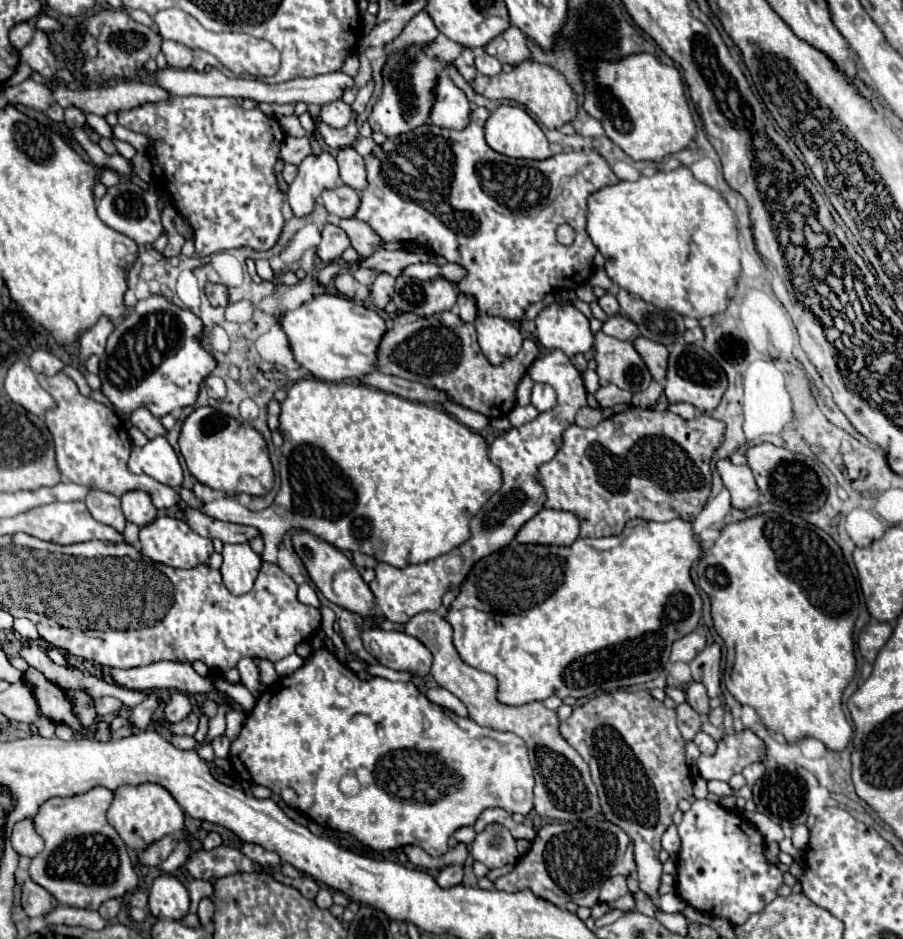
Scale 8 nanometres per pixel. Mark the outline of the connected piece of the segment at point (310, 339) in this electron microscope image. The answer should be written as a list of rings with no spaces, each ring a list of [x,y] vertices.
[[[327,293],[315,295],[295,311],[287,311],[285,317],[279,319],[279,325],[289,339],[295,361],[321,381],[359,379],[373,371],[375,351],[387,329],[385,321],[373,309]]]

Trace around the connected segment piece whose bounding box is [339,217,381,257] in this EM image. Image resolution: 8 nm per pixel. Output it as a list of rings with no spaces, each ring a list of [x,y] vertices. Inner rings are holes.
[[[341,219],[339,227],[347,233],[351,247],[361,255],[361,257],[369,257],[373,251],[379,249],[381,239],[375,237],[375,233],[371,231],[371,227],[359,219]]]

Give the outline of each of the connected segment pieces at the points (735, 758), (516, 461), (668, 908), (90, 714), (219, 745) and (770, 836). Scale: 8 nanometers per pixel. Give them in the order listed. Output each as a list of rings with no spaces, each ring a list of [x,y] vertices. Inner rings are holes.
[[[743,729],[737,733],[725,733],[717,743],[717,751],[713,755],[701,755],[697,759],[699,773],[705,781],[719,779],[729,781],[733,773],[741,773],[743,767],[765,759],[765,743],[753,731]]]
[[[555,349],[545,357],[539,357],[535,365],[527,371],[531,379],[543,381],[551,385],[557,393],[557,405],[549,411],[542,412],[535,421],[525,423],[521,427],[511,427],[503,435],[499,435],[493,445],[489,447],[489,459],[493,465],[501,469],[503,475],[503,485],[497,495],[493,495],[473,519],[471,519],[471,537],[455,547],[453,551],[445,553],[443,557],[419,563],[419,565],[407,565],[405,569],[387,565],[387,563],[377,563],[375,567],[375,579],[369,583],[375,603],[381,609],[381,613],[393,621],[393,623],[407,623],[413,615],[421,611],[439,611],[441,609],[441,597],[447,591],[459,593],[463,581],[467,579],[471,567],[481,561],[483,557],[507,547],[517,531],[527,523],[535,513],[541,511],[543,501],[545,501],[545,491],[541,483],[537,483],[537,465],[549,461],[557,449],[561,447],[561,433],[573,425],[575,413],[587,405],[585,399],[585,387],[581,373],[571,365],[569,357]]]
[[[667,893],[667,895],[661,895],[657,899],[657,905],[665,911],[665,913],[679,913],[683,907],[685,907],[685,901],[677,895],[677,893]]]
[[[67,691],[67,695],[73,699],[75,715],[79,717],[79,721],[83,721],[83,725],[91,727],[95,723],[95,719],[97,719],[97,713],[93,709],[91,697],[87,697],[85,693],[71,693],[71,691]]]
[[[217,737],[217,739],[213,739],[211,747],[213,747],[213,751],[215,751],[215,757],[227,757],[227,755],[229,755],[229,745],[231,745],[231,741],[229,741],[227,737]]]
[[[745,813],[745,817],[759,829],[759,833],[763,835],[763,839],[767,843],[771,841],[781,841],[783,839],[783,829],[779,825],[775,825],[769,817],[763,817],[761,813]]]

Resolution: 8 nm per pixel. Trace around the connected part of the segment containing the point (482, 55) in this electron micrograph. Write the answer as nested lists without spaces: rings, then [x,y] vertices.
[[[475,49],[475,67],[481,75],[495,75],[501,71],[501,63],[495,57],[487,55],[483,49]]]

